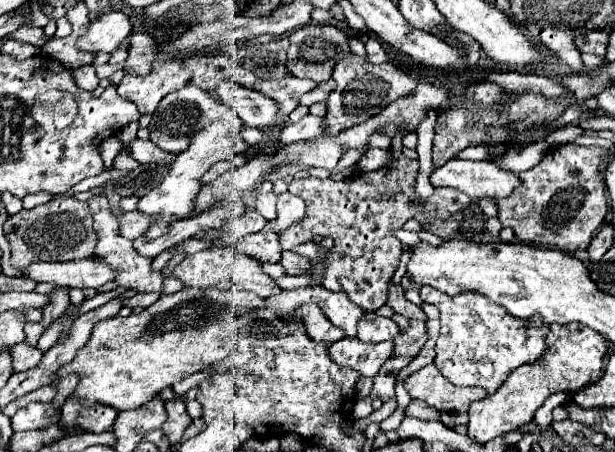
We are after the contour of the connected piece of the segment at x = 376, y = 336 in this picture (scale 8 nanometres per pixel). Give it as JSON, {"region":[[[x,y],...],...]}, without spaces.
{"region":[[[364,313],[358,323],[358,337],[366,343],[380,343],[386,339],[394,339],[398,335],[398,325],[392,319],[378,317],[376,313]]]}

